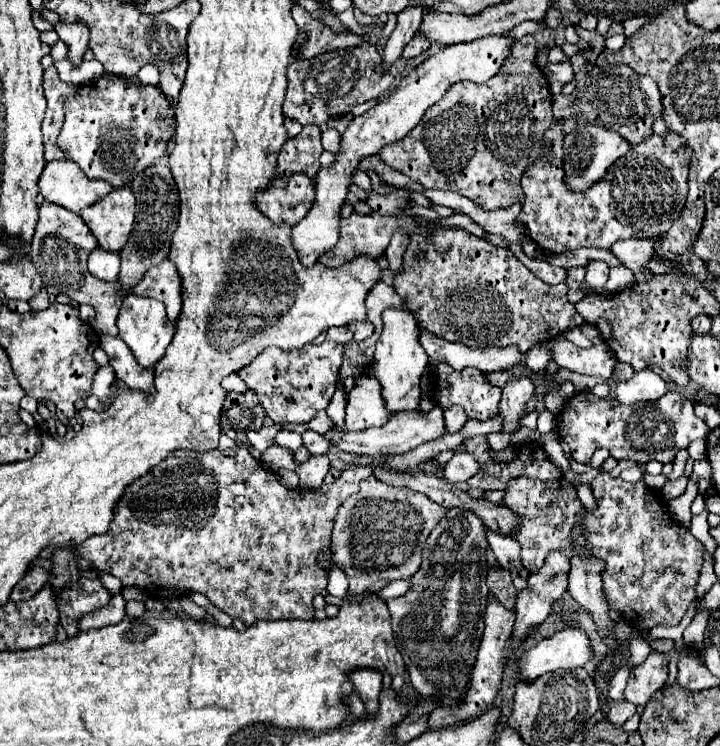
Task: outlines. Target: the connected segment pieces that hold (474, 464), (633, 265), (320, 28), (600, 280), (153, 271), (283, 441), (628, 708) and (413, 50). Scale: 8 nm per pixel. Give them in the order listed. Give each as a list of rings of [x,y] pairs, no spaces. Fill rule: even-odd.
[[[459,452],[455,454],[447,466],[443,468],[443,478],[447,482],[453,482],[453,484],[463,484],[467,482],[471,476],[475,476],[479,470],[479,462],[467,454],[467,452]]]
[[[621,240],[611,246],[611,252],[623,266],[627,266],[635,274],[637,282],[643,282],[653,278],[653,274],[645,268],[651,260],[653,248],[655,246],[651,244],[651,240]]]
[[[293,6],[291,14],[293,14],[293,20],[301,20],[301,32],[307,34],[307,44],[301,48],[299,58],[313,58],[321,52],[331,52],[337,48],[353,48],[361,42],[361,38],[353,32],[333,34],[325,24],[315,20],[301,6]]]
[[[593,260],[587,264],[587,276],[585,276],[587,284],[591,284],[593,288],[601,288],[605,286],[607,278],[609,278],[609,266],[605,262]]]
[[[163,260],[159,266],[147,270],[145,278],[135,286],[137,296],[155,298],[165,304],[169,320],[175,324],[181,312],[181,280],[175,264]]]
[[[281,430],[281,432],[277,434],[275,442],[277,442],[277,446],[281,446],[281,448],[285,448],[285,450],[295,452],[297,448],[301,448],[301,434],[291,432],[291,430]]]
[[[613,702],[613,704],[609,706],[607,720],[609,720],[613,726],[621,728],[633,714],[635,714],[635,704],[629,704],[629,702]]]
[[[415,34],[415,36],[413,36],[413,40],[405,46],[403,56],[405,56],[405,58],[415,58],[415,56],[419,56],[421,52],[425,52],[425,50],[429,48],[429,44],[431,44],[431,42],[429,42],[425,36]]]

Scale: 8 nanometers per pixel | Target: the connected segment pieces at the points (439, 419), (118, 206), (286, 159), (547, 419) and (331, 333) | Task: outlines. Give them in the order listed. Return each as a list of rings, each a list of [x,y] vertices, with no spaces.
[[[435,406],[433,410],[419,414],[419,412],[399,412],[389,418],[389,422],[381,428],[367,428],[363,432],[347,432],[347,430],[329,430],[323,436],[329,440],[331,446],[349,452],[349,454],[361,454],[361,456],[395,456],[395,454],[405,454],[413,448],[417,448],[423,442],[435,440],[445,434],[445,424],[443,424],[443,410]]]
[[[129,186],[115,188],[107,194],[107,198],[97,200],[79,214],[103,250],[119,252],[133,230],[135,196]]]
[[[303,126],[303,130],[287,140],[277,156],[277,172],[289,176],[293,172],[303,172],[309,178],[315,178],[319,170],[319,154],[321,146],[321,130],[319,126]]]
[[[541,410],[537,422],[539,422],[539,426],[537,426],[539,432],[551,432],[555,428],[555,414],[549,410]]]
[[[339,326],[339,328],[329,328],[327,330],[327,340],[339,342],[339,344],[347,344],[353,340],[353,334],[349,332],[347,326]]]

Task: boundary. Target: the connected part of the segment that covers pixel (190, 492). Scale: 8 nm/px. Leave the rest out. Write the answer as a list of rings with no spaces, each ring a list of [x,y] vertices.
[[[239,442],[235,444],[233,456],[227,456],[219,448],[209,450],[209,452],[175,450],[175,452],[171,452],[171,456],[167,456],[167,460],[163,460],[155,468],[151,468],[151,472],[147,472],[147,476],[141,476],[139,480],[135,480],[127,486],[127,490],[119,498],[119,504],[115,506],[115,516],[109,524],[109,532],[105,532],[103,536],[91,536],[91,540],[85,540],[83,544],[79,544],[77,550],[97,570],[113,574],[123,582],[123,586],[135,586],[139,590],[145,590],[153,598],[183,596],[183,594],[193,594],[193,592],[205,594],[219,610],[223,610],[231,616],[235,630],[249,628],[255,620],[313,620],[315,608],[313,608],[311,600],[317,594],[323,594],[327,590],[327,570],[321,566],[319,554],[325,552],[331,556],[331,530],[333,530],[335,512],[337,512],[339,504],[343,504],[343,500],[347,500],[351,494],[359,492],[359,482],[365,480],[369,474],[373,474],[373,468],[359,464],[359,466],[351,466],[345,472],[341,472],[337,482],[319,486],[319,490],[303,490],[303,488],[291,490],[291,488],[285,488],[273,472],[265,470],[259,460],[253,462],[251,452]]]

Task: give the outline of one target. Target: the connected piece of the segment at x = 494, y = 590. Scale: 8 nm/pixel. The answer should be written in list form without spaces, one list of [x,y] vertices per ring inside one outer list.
[[[501,566],[499,568],[489,568],[487,586],[489,586],[491,596],[495,596],[505,608],[509,608],[511,612],[515,612],[517,590],[513,586],[513,578],[511,578],[511,572],[509,570],[505,570]]]

